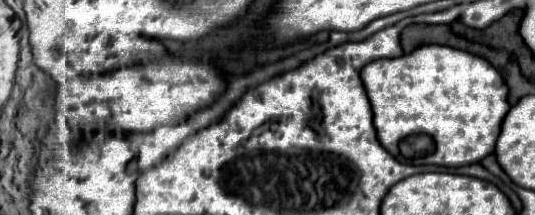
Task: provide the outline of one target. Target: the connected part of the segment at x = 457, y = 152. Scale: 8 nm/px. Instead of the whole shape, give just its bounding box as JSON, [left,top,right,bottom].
[361,44,511,166]

